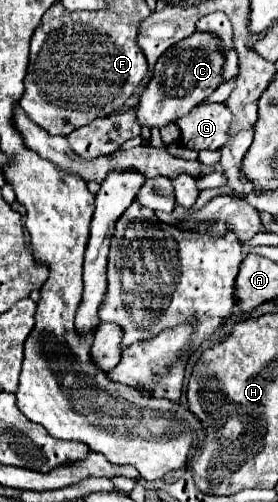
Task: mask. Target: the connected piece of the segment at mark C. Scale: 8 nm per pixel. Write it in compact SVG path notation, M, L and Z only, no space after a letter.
M195 31L181 39L155 63L155 73L137 103L139 125L163 127L179 117L187 115L193 107L201 105L221 83L223 83L223 51L219 49L221 39L215 33Z

